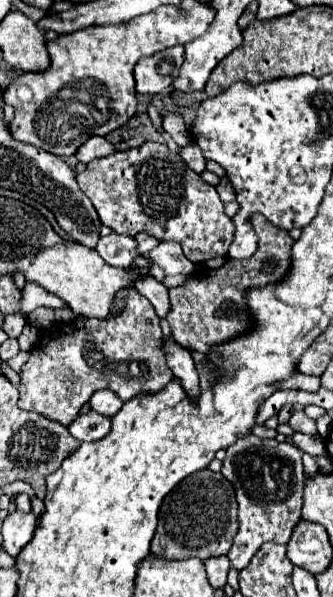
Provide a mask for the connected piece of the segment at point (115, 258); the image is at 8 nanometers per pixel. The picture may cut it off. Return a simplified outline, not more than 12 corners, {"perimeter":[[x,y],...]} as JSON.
{"perimeter":[[122,234],[102,236],[96,252],[106,264],[130,268],[138,242]]}

